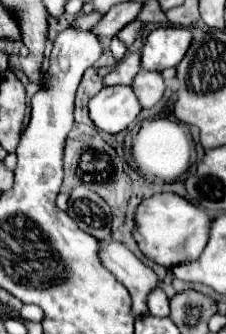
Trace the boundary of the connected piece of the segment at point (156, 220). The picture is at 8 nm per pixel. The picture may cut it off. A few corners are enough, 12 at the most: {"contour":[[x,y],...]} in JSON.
{"contour":[[177,194],[137,206],[133,238],[165,268],[199,258],[209,216]]}

